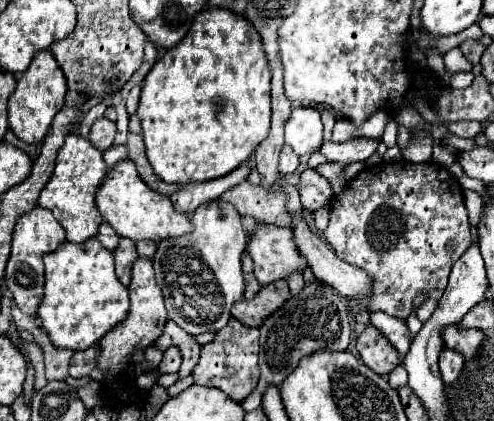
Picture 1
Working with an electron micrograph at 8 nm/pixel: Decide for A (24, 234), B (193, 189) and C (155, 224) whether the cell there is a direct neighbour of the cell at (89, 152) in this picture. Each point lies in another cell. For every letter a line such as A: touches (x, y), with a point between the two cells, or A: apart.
A: touches (55, 219)
B: apart
C: touches (94, 196)

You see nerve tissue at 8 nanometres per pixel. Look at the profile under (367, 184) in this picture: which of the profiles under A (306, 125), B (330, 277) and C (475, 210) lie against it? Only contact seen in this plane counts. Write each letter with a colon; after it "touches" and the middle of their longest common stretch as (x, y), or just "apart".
A: apart
B: touches (351, 265)
C: touches (466, 208)

